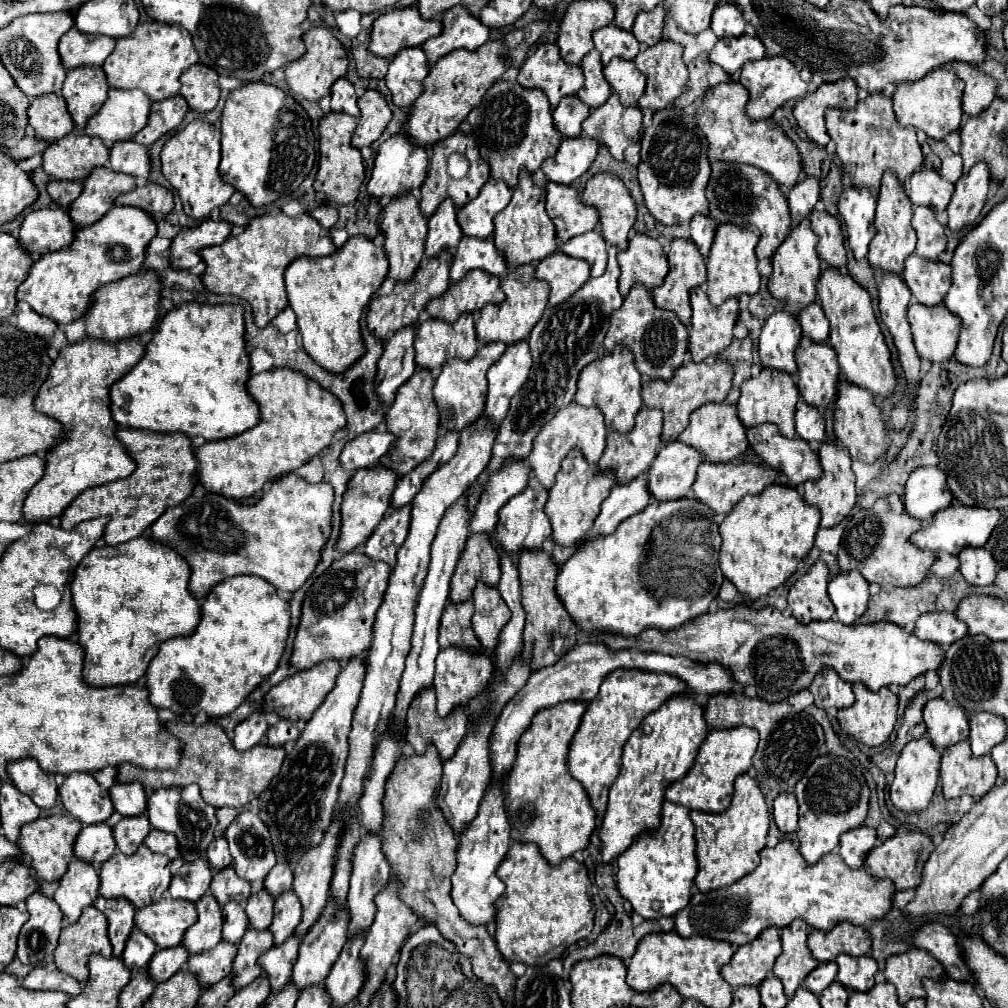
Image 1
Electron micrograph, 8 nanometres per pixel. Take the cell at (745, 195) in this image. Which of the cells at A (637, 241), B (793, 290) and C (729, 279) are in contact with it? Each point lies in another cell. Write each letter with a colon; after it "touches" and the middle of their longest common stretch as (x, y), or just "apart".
A: apart
B: touches (782, 242)
C: touches (746, 226)

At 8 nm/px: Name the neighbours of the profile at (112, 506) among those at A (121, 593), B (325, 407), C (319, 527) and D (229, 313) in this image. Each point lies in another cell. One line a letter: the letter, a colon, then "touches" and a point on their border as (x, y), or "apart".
A: touches (122, 543)
B: touches (197, 464)
C: touches (166, 510)
D: touches (156, 431)

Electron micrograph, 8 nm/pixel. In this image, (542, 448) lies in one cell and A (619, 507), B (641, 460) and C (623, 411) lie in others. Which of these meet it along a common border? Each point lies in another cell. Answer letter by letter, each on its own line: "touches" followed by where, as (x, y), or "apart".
A: apart
B: touches (604, 448)
C: touches (597, 410)

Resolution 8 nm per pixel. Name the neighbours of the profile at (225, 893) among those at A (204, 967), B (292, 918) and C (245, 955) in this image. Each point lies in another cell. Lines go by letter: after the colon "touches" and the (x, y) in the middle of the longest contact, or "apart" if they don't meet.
A: apart
B: apart
C: apart

